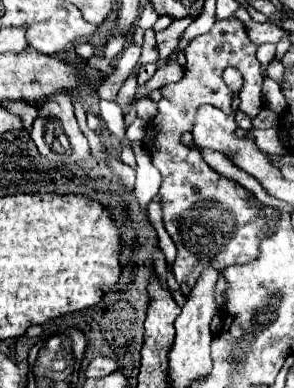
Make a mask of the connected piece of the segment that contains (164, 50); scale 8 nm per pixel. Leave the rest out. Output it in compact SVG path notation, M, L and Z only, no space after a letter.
M187 16L184 19L175 20L165 30L155 33L159 59L165 60L169 58L170 54L178 46L180 36L184 33L191 22L193 22L193 18Z

